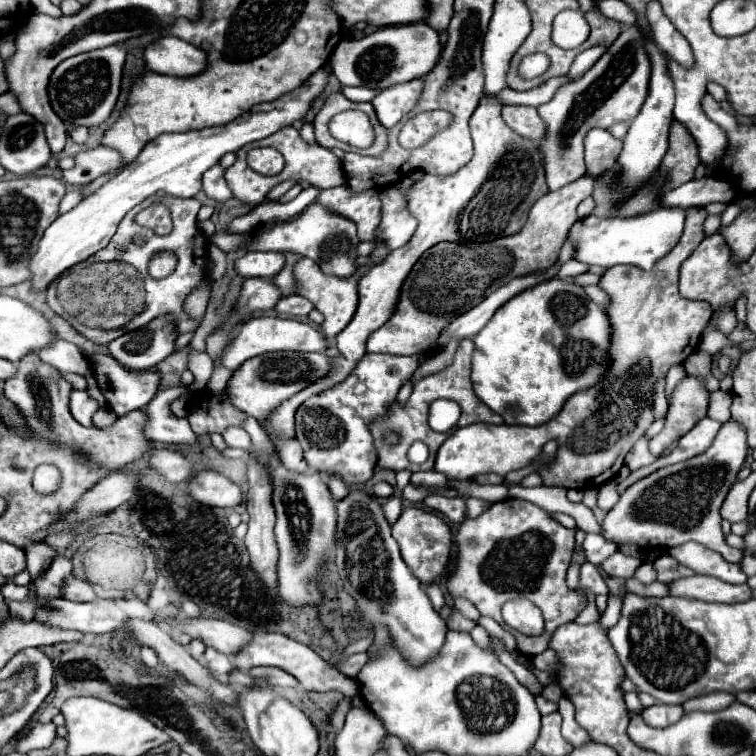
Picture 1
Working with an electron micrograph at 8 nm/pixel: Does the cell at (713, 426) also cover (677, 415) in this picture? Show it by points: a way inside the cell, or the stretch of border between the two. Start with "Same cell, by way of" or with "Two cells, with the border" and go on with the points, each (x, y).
Two cells, with the border (657, 458), (671, 450), (692, 427), (696, 426), (696, 423), (699, 423), (707, 416)

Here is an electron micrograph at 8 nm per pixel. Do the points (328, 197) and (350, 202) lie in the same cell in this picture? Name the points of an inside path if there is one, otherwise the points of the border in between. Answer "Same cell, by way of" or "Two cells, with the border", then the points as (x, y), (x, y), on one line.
Same cell, by way of (342, 207)

